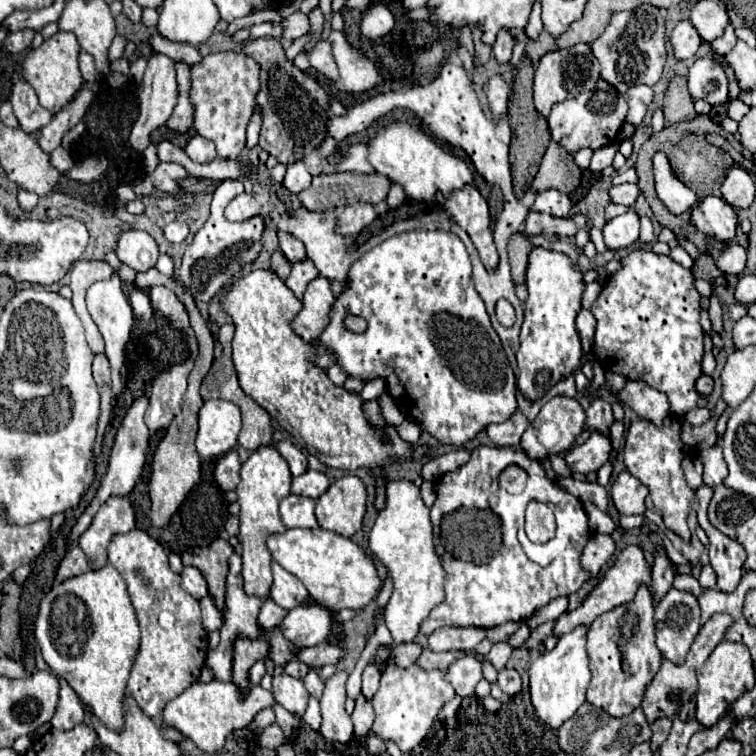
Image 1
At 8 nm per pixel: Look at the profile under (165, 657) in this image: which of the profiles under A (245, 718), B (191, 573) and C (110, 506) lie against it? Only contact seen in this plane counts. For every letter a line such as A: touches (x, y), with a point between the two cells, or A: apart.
A: touches (176, 696)
B: touches (185, 590)
C: touches (111, 539)

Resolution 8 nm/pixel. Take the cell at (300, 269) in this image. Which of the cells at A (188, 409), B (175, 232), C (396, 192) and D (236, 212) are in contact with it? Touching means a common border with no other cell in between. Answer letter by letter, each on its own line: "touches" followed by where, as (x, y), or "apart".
A: apart
B: apart
C: apart
D: apart

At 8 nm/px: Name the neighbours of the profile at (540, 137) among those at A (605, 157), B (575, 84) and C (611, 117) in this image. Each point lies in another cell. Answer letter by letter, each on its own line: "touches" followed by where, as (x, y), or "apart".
A: apart
B: touches (532, 97)
C: touches (549, 128)

